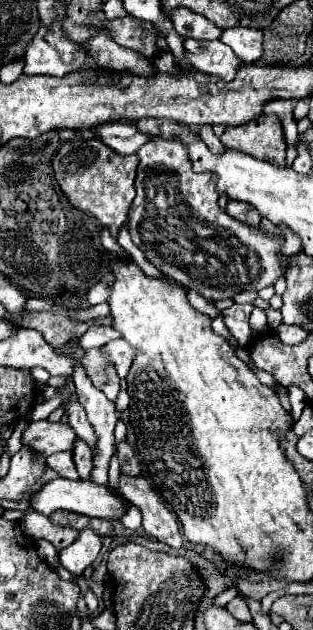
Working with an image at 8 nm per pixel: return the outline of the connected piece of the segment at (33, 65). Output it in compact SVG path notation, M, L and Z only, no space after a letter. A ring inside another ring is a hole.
M42 26L38 30L38 36L34 36L30 48L26 50L24 54L24 74L32 76L32 74L50 74L50 76L66 76L68 72L76 72L76 70L82 70L82 64L84 64L84 52L78 52L76 54L76 60L72 64L64 64L56 50L50 48L50 44L46 44L44 40L44 34L46 34L46 28Z

